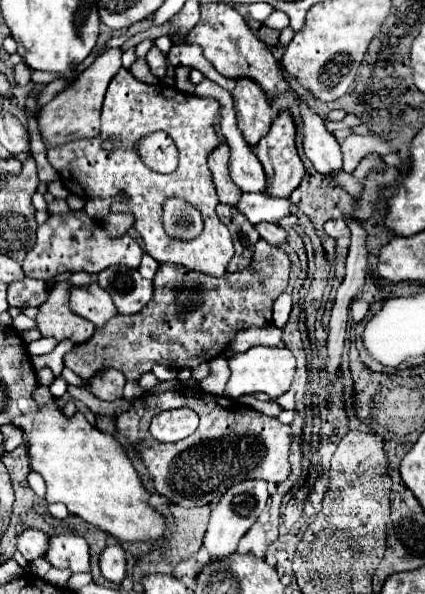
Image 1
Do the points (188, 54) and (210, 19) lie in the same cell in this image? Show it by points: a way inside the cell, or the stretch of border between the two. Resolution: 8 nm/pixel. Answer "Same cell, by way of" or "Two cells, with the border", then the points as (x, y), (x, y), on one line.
Two cells, with the border (172, 45), (198, 45), (202, 49), (203, 57), (221, 75), (234, 78)

